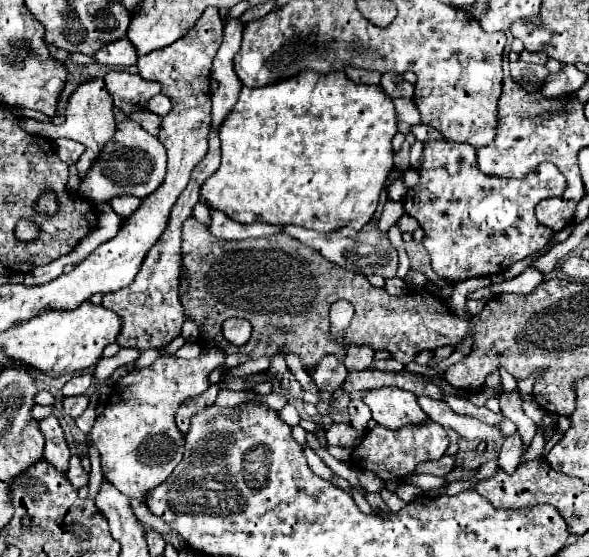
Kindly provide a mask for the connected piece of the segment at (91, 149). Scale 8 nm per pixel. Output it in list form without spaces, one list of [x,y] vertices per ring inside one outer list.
[[[91,78],[85,80],[83,84],[79,84],[79,88],[69,96],[67,106],[65,106],[65,122],[63,124],[51,124],[51,122],[37,122],[33,118],[23,118],[21,120],[21,128],[25,132],[37,136],[43,136],[52,140],[58,138],[71,138],[81,142],[85,148],[83,156],[77,162],[77,170],[81,176],[87,174],[91,162],[95,160],[95,156],[99,154],[99,150],[105,146],[105,142],[109,142],[115,134],[115,116],[113,116],[113,102],[111,102],[111,94],[105,88],[105,82],[101,78]]]

